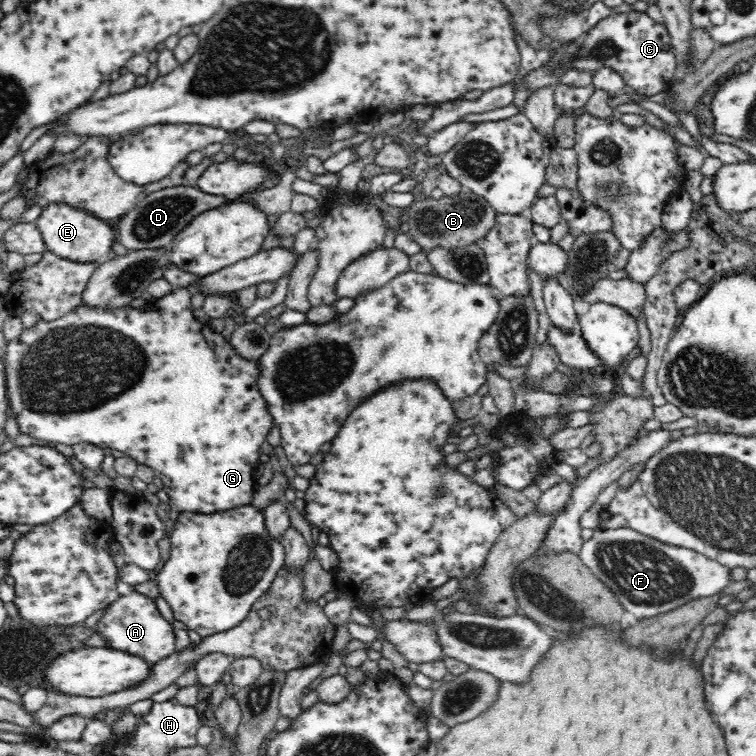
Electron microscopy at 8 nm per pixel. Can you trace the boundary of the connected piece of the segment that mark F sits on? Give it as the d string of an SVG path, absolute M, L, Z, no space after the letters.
M628 528L595 530L594 536L584 542L579 552L581 561L618 597L624 610L632 612L638 619L667 613L698 598L706 598L722 592L732 584L732 569L696 552L662 544L653 538L644 537Z

